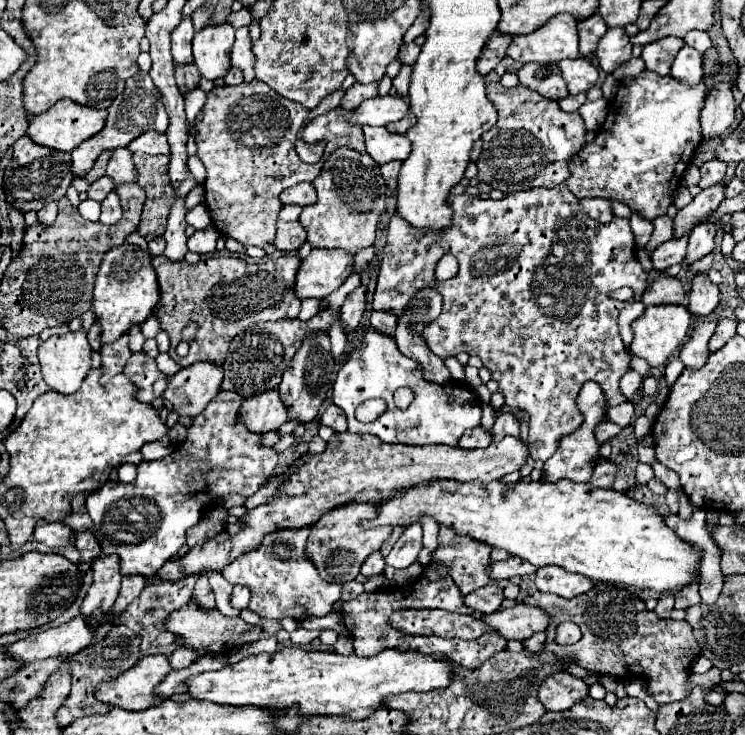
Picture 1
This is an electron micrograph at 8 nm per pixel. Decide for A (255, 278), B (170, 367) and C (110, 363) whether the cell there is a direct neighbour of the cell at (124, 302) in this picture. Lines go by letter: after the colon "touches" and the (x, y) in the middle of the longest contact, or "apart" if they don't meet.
A: touches (155, 282)
B: apart
C: touches (115, 339)

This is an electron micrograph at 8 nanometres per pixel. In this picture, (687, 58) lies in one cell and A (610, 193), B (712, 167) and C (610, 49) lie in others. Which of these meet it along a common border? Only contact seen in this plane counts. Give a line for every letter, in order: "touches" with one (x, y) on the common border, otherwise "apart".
A: touches (685, 83)
B: apart
C: apart

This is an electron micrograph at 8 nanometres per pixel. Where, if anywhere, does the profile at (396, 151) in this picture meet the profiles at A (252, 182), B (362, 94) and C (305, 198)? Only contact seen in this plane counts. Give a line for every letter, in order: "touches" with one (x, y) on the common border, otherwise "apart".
A: touches (364, 139)
B: apart
C: apart

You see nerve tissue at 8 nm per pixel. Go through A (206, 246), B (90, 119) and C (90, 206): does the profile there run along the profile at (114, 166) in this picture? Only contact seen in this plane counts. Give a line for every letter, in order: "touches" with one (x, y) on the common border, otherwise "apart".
A: apart
B: apart
C: apart

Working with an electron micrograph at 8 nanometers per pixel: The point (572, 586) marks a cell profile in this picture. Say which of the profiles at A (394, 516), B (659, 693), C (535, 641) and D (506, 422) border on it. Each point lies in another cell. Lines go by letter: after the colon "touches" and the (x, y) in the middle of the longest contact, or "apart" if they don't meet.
A: touches (568, 571)
B: touches (563, 597)
C: apart
D: apart

